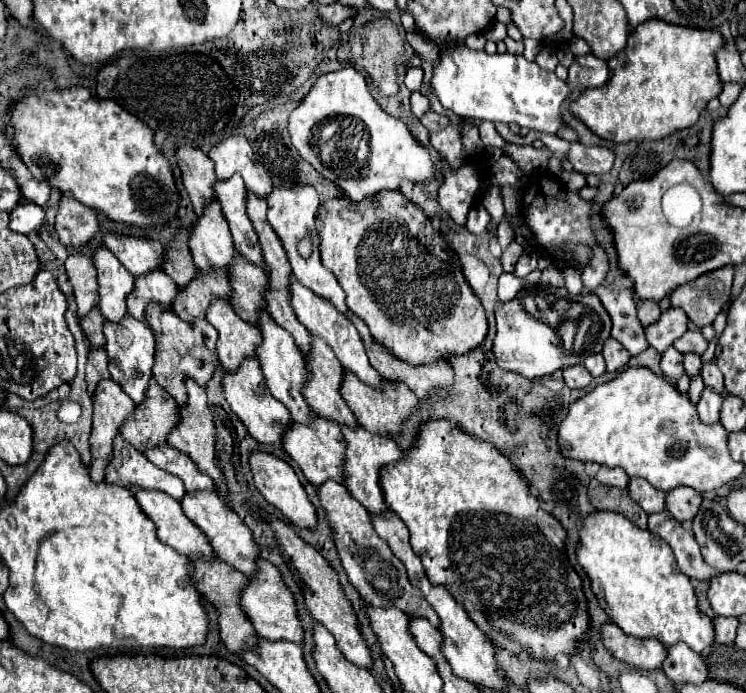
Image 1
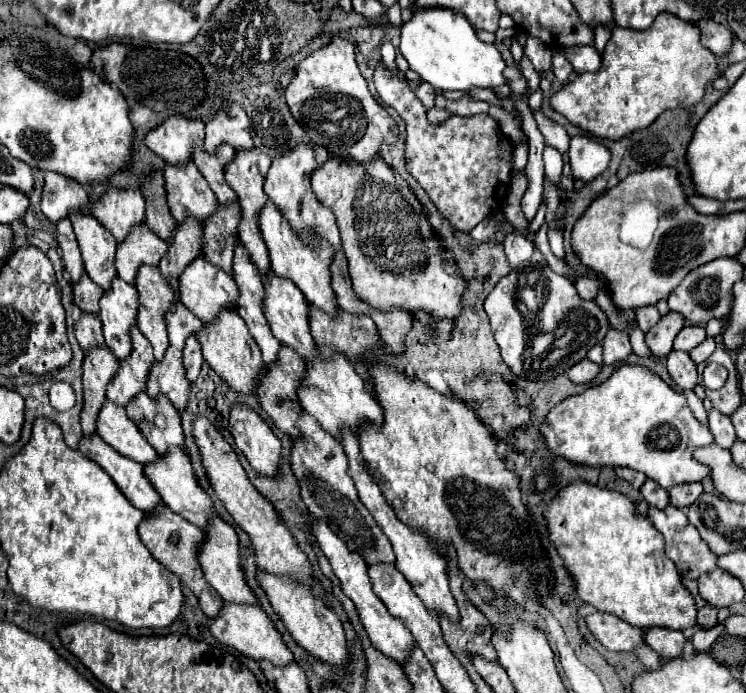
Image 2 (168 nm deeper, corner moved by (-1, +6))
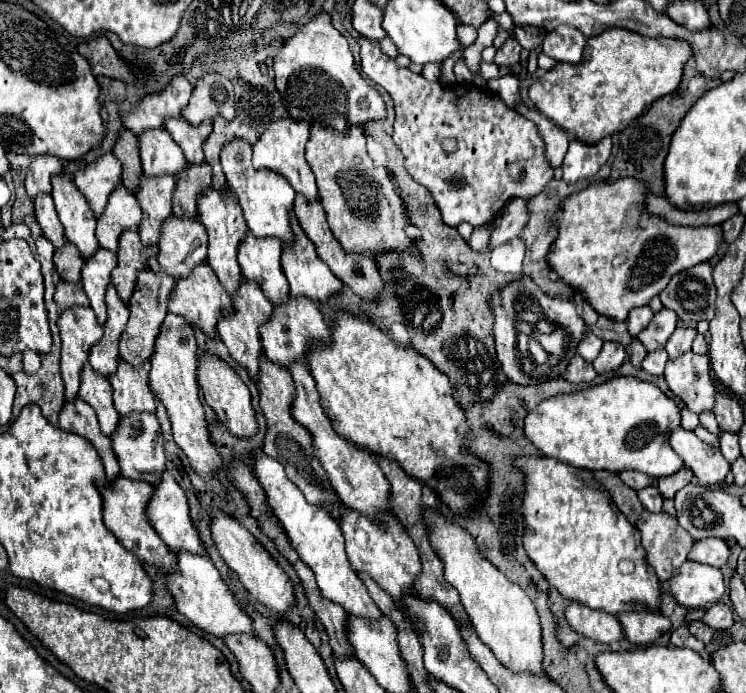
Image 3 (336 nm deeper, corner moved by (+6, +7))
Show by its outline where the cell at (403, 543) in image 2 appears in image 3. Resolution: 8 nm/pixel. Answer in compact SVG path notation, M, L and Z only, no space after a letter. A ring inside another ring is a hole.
M291 363L289 373L293 377L295 393L297 393L295 403L291 403L293 419L309 431L315 451L317 451L317 459L319 459L321 467L327 471L329 481L331 481L333 489L339 493L341 501L373 519L383 511L391 511L389 483L387 483L383 471L379 469L377 459L373 459L373 455L365 455L365 451L353 451L353 447L349 447L349 443L345 443L345 439L341 439L341 435L337 435L337 431L333 431L333 425L329 423L329 417L325 415L325 411L319 403L319 393L315 387L315 381L303 363Z

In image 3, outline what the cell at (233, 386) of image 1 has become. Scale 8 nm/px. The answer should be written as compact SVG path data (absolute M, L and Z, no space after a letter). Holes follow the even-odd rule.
M201 263L201 267L195 267L187 277L175 279L173 295L169 299L169 311L183 315L191 325L201 327L207 335L217 335L217 319L221 311L231 309L231 297L221 287L221 281L217 279L215 271L209 267L209 263Z

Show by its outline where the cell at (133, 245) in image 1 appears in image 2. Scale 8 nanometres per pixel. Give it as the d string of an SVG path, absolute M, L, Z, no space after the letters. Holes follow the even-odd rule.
M110 188L108 194L92 206L92 214L106 230L110 230L116 242L124 242L132 228L144 224L144 196L138 190Z

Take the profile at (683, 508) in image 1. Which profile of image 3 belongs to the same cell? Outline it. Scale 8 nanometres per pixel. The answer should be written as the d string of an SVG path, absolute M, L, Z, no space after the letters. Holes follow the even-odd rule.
M683 467L681 471L677 471L677 473L673 473L673 475L667 475L667 477L657 479L657 489L661 491L663 497L673 499L675 493L677 493L681 487L685 487L691 479L693 479L693 471L689 471L687 467Z

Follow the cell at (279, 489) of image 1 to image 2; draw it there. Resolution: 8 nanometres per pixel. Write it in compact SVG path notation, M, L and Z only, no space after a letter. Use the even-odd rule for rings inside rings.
M244 404L234 406L230 414L230 432L238 450L242 450L250 466L260 476L278 476L282 462L282 444L256 412Z

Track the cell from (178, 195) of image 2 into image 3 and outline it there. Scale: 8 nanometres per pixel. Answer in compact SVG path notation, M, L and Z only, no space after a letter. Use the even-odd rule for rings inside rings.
M147 131L145 135L137 135L139 139L139 155L143 163L143 173L147 177L155 175L171 175L175 177L183 169L187 169L181 147L173 143L173 137L161 131Z

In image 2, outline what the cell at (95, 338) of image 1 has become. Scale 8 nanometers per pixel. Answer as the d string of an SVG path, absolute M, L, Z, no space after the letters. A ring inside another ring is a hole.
M86 274L82 276L82 280L78 284L72 286L74 288L74 304L82 310L82 312L88 312L88 314L98 314L100 306L100 296L104 294L100 286L96 286Z

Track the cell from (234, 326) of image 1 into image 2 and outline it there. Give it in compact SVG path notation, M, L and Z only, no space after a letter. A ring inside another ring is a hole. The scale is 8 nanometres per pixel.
M204 256L196 258L180 276L180 300L204 324L216 324L214 320L218 320L224 306L228 310L236 310L236 296L238 296L238 288L236 288L236 282L232 280L232 276L228 276L224 270L214 268Z

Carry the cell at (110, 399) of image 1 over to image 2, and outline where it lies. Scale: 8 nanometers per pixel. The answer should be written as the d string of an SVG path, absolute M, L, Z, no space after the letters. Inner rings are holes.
M96 348L90 350L84 356L84 410L82 410L82 430L84 436L92 436L96 432L96 420L100 414L100 408L104 406L104 392L108 386L108 380L116 376L120 362L112 356L108 348Z

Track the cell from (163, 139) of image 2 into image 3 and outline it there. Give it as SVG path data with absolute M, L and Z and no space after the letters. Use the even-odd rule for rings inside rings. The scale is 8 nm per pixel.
M185 75L173 77L165 89L145 95L129 111L119 111L121 121L125 127L129 127L137 135L143 133L145 129L163 127L165 117L181 115L181 107L187 105L191 91L193 91L193 85Z

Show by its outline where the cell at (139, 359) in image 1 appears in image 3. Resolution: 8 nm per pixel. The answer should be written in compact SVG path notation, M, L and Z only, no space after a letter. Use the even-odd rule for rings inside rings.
M97 247L97 251L89 259L83 259L81 285L89 297L89 305L93 307L99 325L103 325L107 317L105 287L111 281L111 271L115 265L117 265L115 253L105 251L103 247Z

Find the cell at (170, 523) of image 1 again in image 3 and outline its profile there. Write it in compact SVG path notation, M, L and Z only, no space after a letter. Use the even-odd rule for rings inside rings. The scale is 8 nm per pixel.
M77 395L77 401L63 403L61 415L59 415L59 427L65 431L79 433L93 443L93 447L97 449L97 453L103 461L103 467L105 467L109 481L115 479L115 475L119 475L119 463L117 463L117 457L111 449L111 441L109 441L109 437L105 437L101 433L93 407L89 407L79 395Z

